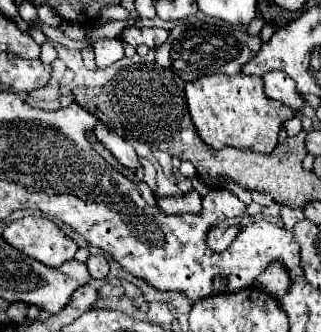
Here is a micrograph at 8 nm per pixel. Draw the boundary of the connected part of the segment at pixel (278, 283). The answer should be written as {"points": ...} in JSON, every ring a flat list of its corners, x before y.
{"points":[[274,263,264,271,264,281,256,281,254,285,260,287,262,291,266,291,268,295,272,295,274,299,280,299,288,291,290,279,286,275,286,269,282,265]]}

